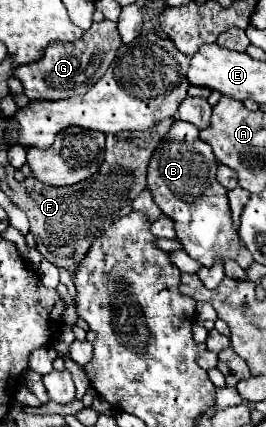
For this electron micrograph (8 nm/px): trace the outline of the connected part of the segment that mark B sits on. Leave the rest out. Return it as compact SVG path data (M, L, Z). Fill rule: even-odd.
M186 121L172 125L148 165L148 189L156 205L176 223L176 237L184 251L204 267L212 267L216 257L236 261L240 253L238 227L232 221L226 189L216 181L216 167L218 161L210 145L198 137L198 127Z

